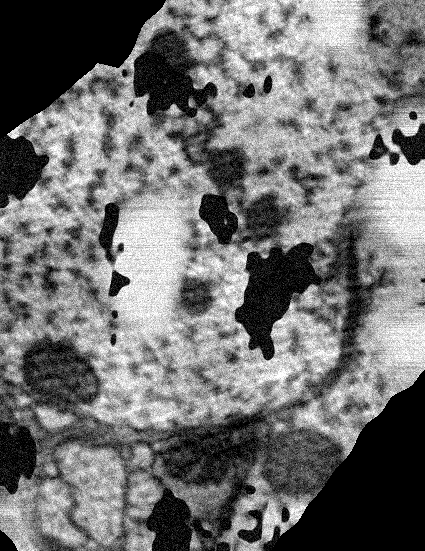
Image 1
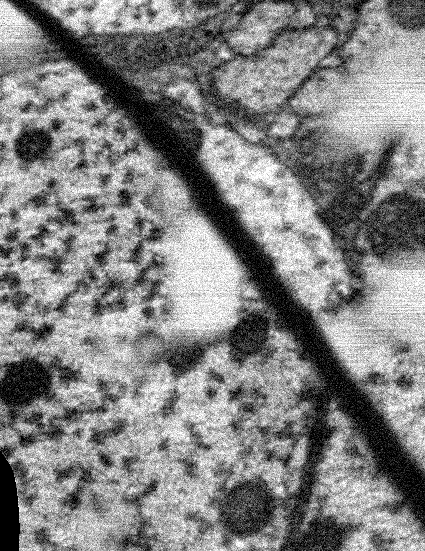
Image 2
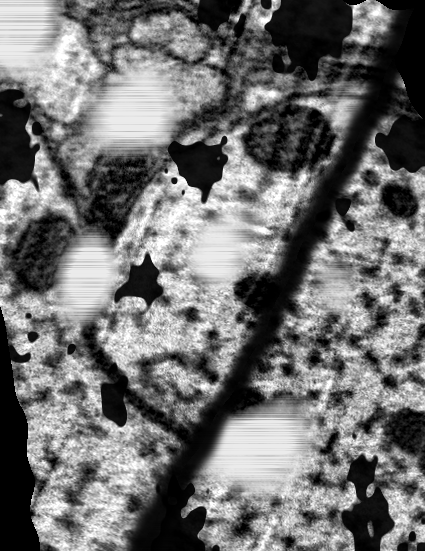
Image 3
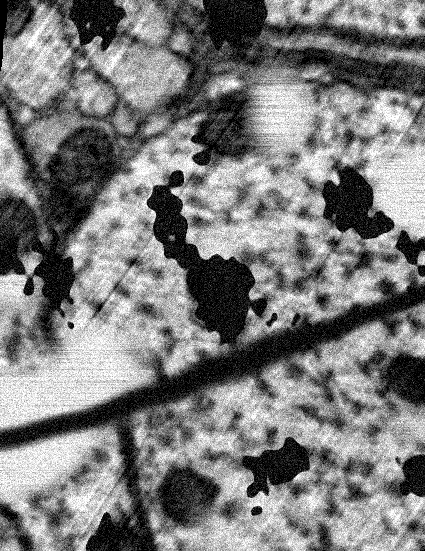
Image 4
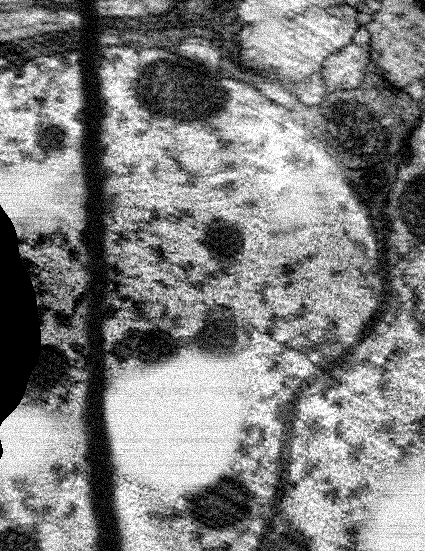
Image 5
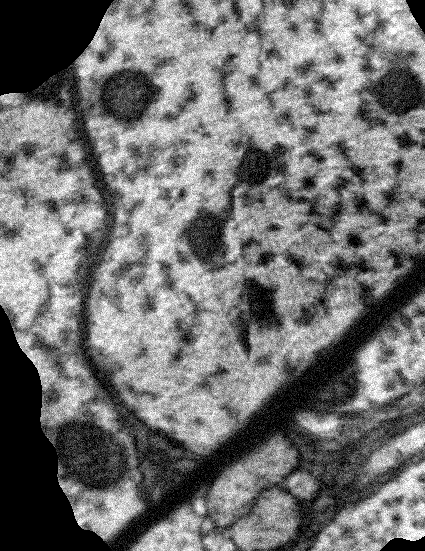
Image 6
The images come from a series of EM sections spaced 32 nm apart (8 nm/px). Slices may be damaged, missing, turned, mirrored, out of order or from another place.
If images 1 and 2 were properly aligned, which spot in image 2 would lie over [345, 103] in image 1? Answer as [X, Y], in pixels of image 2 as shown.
[187, 470]

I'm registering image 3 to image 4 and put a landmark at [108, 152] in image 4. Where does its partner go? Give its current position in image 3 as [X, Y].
[141, 164]

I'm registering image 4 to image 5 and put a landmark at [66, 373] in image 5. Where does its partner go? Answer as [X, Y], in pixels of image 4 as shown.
[390, 384]

